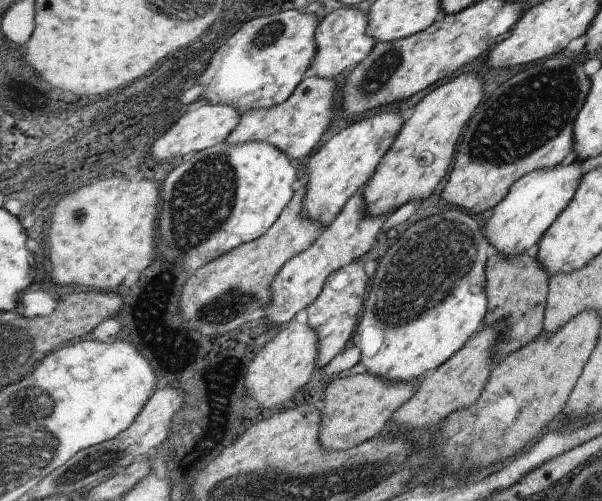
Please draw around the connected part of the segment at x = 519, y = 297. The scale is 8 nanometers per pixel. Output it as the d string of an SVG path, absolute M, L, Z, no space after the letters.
M534 250L515 257L492 252L485 273L485 293L489 302L483 324L488 327L495 323L503 325L497 345L491 352L495 364L499 365L508 355L542 334L550 277L537 261Z

